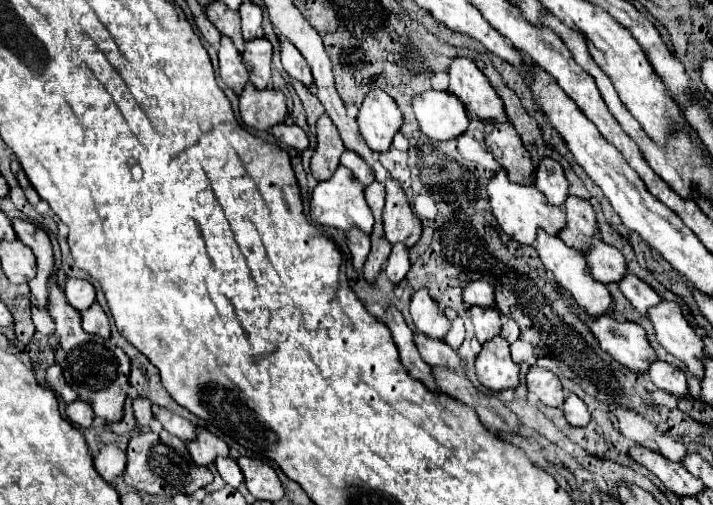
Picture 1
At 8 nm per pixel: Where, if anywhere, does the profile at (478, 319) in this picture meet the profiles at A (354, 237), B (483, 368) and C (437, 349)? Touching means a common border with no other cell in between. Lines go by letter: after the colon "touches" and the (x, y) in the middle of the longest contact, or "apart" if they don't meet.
A: apart
B: touches (490, 339)
C: apart

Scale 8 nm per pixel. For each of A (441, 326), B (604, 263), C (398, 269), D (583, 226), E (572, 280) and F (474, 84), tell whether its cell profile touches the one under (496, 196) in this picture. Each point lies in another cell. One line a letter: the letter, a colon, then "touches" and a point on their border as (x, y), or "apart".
A: apart
B: apart
C: apart
D: touches (565, 221)
E: touches (545, 232)
F: apart

